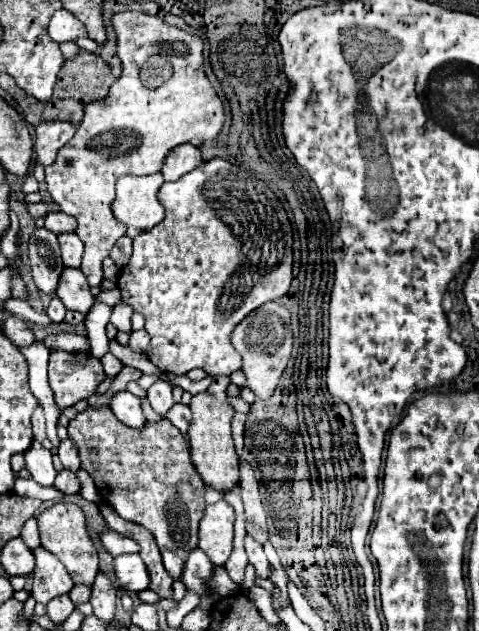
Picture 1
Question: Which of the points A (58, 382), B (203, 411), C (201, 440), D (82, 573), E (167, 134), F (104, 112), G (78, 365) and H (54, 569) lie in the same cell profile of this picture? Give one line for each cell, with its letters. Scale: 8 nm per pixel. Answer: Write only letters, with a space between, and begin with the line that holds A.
A G
B C
D
E F
H

